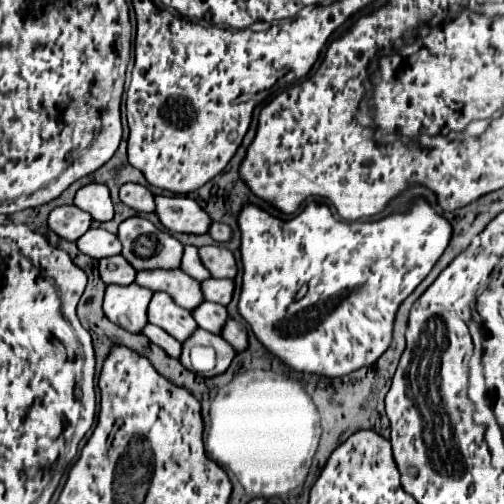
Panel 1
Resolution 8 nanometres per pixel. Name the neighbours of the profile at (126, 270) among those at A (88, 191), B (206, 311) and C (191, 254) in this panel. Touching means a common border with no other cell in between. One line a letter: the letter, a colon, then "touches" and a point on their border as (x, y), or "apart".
A: apart
B: apart
C: apart

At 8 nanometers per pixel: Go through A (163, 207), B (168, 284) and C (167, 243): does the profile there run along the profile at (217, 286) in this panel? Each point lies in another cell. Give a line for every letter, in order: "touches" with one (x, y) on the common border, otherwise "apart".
A: apart
B: touches (201, 291)
C: apart

